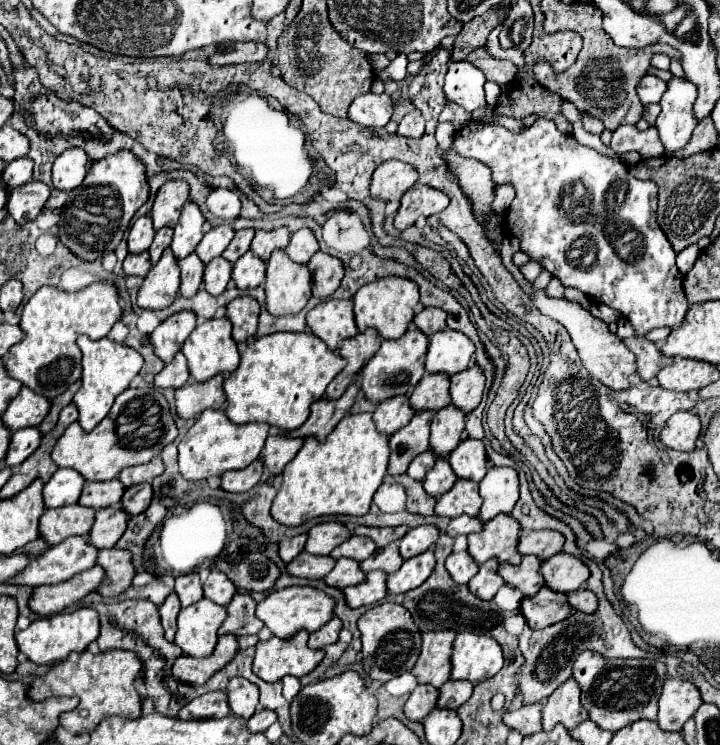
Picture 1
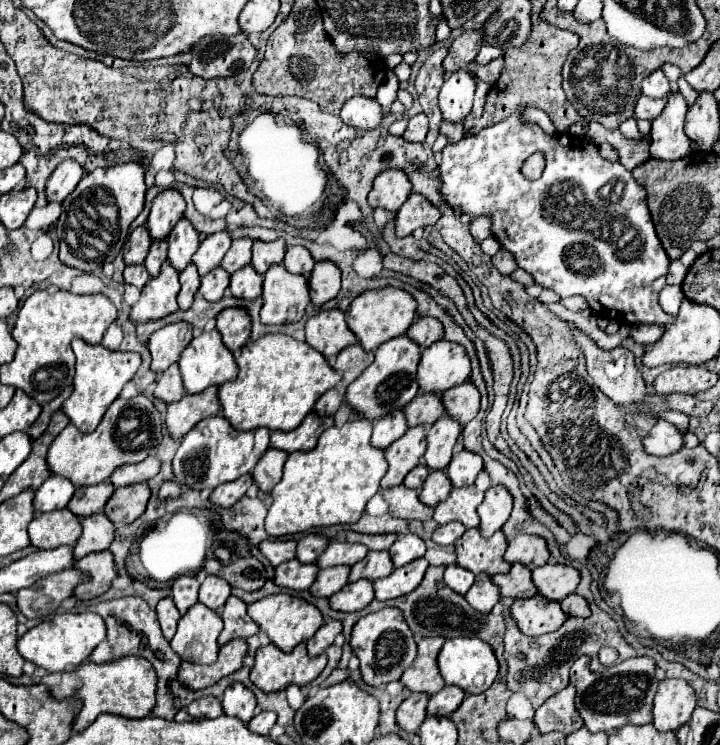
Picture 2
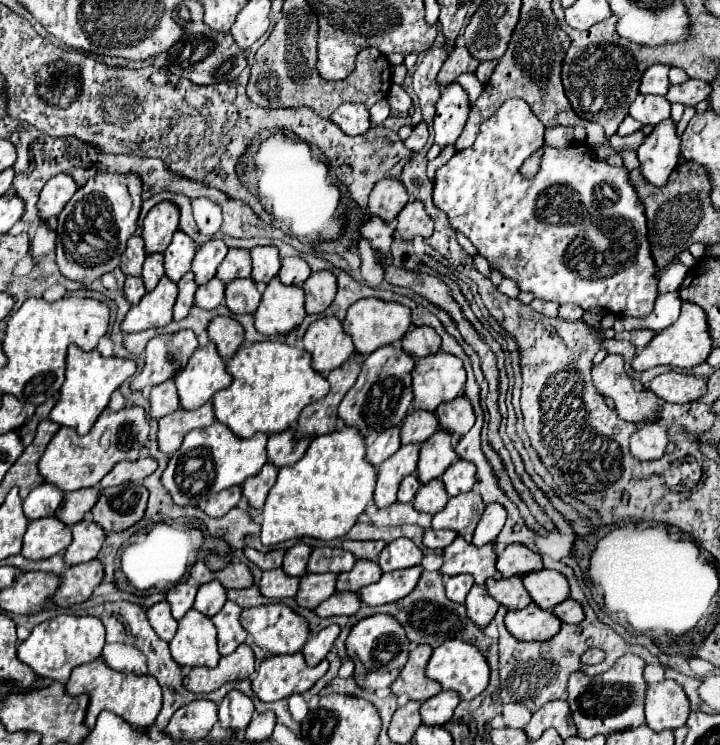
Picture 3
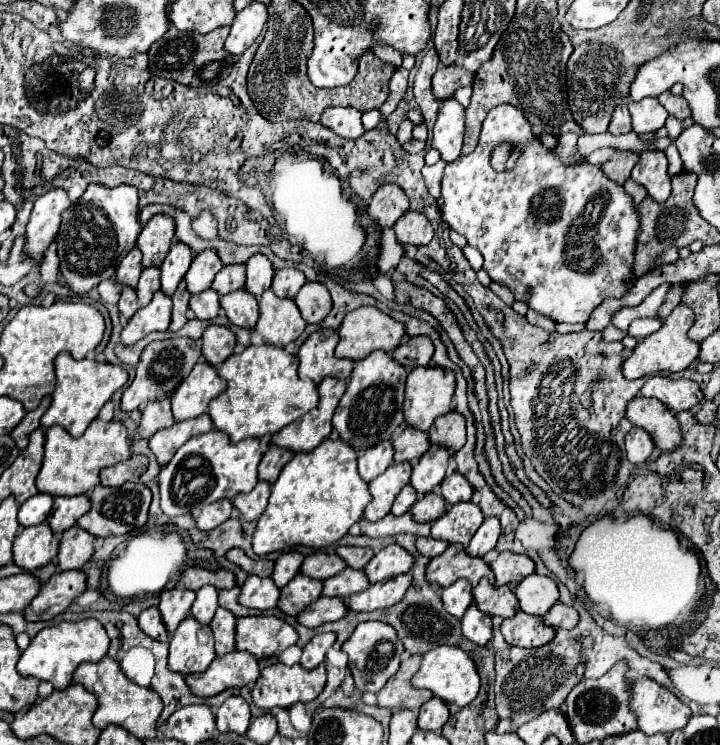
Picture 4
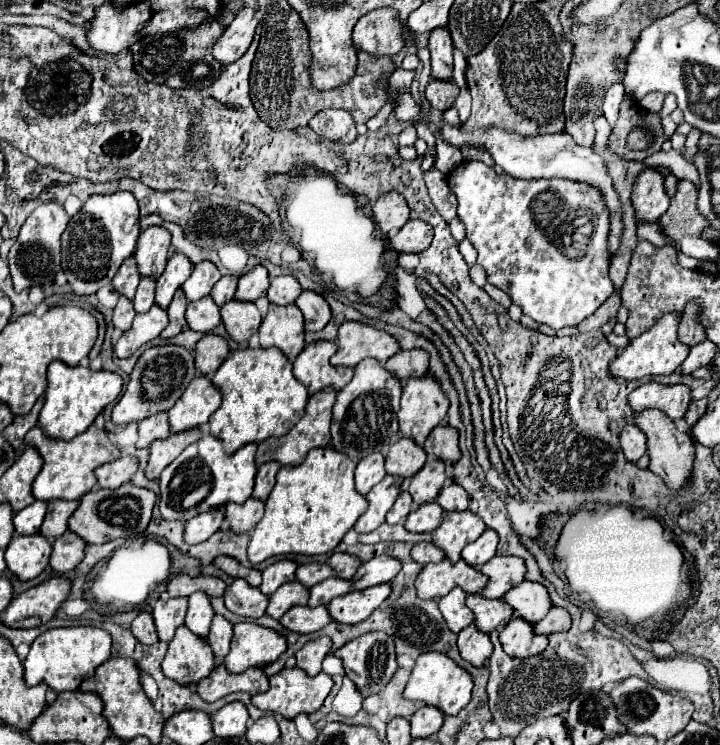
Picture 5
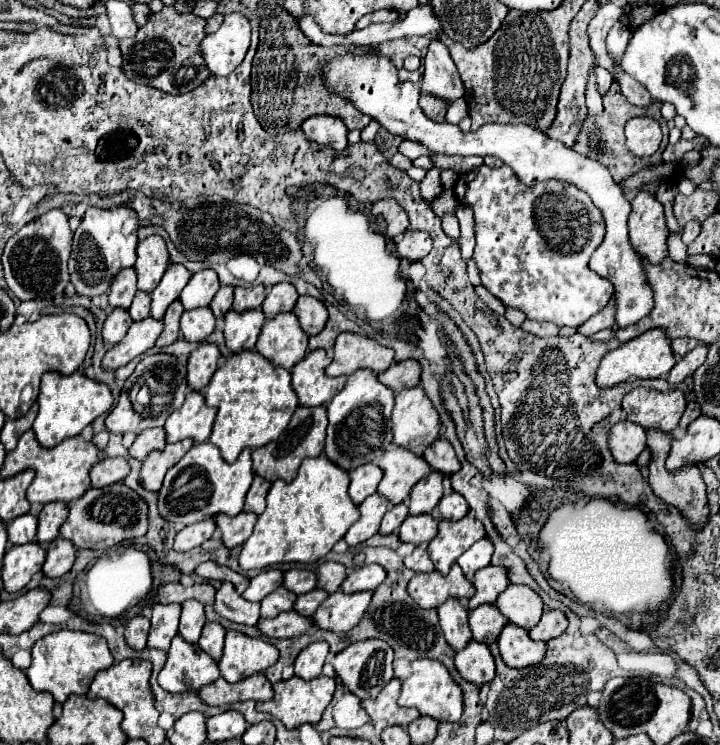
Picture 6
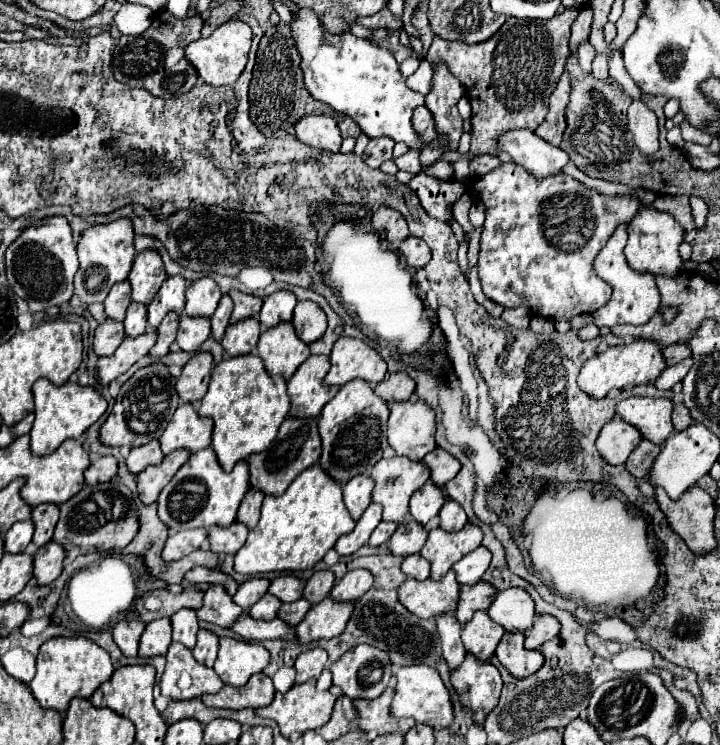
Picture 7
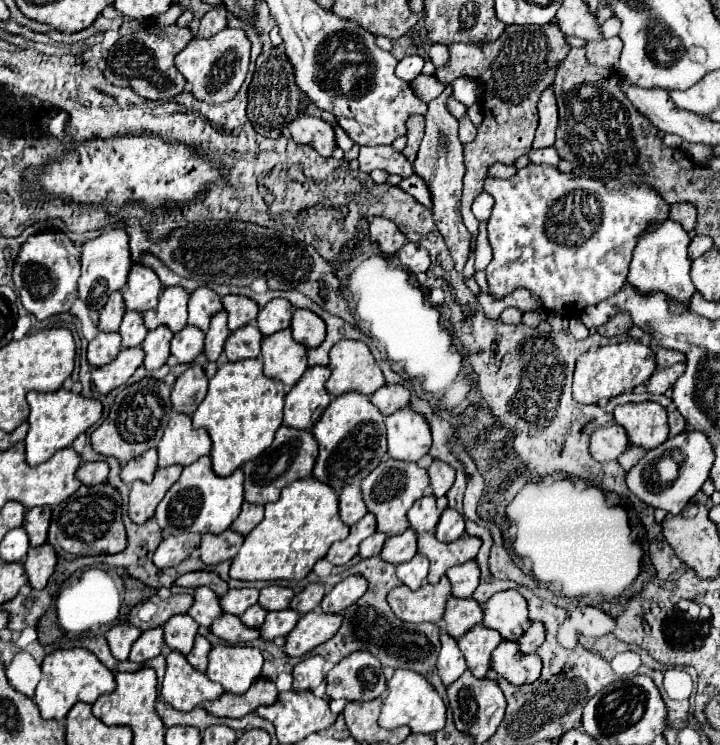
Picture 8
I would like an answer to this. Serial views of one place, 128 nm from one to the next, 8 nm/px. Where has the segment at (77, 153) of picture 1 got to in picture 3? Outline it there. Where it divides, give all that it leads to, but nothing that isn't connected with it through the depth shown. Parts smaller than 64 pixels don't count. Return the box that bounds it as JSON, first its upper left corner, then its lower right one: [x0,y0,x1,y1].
[38,172,78,220]

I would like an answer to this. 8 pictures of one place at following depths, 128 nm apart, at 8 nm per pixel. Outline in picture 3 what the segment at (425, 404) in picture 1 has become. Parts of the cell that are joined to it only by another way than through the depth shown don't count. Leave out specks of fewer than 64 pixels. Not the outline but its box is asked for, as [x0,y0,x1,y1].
[402,410,438,444]

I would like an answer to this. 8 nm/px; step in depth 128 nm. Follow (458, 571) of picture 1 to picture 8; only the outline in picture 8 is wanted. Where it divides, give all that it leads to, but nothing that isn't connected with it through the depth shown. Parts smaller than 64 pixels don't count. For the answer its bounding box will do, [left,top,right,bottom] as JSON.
[438,632,466,686]

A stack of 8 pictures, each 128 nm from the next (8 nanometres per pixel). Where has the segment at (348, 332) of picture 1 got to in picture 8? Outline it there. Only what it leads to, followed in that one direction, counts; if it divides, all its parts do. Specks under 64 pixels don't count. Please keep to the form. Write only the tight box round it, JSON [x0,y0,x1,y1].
[284,366,332,428]

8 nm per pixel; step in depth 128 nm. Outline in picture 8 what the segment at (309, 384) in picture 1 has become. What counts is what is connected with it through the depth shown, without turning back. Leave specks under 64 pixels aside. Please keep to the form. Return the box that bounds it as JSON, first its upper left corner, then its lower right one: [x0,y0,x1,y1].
[192,358,284,476]

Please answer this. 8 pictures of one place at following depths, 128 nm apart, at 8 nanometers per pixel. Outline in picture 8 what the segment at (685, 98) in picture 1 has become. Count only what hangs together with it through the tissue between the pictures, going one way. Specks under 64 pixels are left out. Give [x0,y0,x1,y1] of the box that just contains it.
[628,220,696,304]

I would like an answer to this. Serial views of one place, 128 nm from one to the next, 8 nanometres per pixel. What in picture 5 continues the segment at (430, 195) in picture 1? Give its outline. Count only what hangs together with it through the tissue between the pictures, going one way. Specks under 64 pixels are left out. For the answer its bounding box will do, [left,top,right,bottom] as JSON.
[390,220,432,252]

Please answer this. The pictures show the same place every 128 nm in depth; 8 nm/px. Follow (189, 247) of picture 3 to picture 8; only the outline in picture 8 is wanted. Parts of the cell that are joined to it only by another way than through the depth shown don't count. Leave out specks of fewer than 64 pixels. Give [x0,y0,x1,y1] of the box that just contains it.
[144,286,188,332]

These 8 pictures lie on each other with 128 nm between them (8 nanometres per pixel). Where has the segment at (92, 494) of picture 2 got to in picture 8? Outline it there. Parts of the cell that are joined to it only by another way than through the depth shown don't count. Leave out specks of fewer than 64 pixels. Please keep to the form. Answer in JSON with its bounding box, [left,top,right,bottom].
[24,508,50,546]

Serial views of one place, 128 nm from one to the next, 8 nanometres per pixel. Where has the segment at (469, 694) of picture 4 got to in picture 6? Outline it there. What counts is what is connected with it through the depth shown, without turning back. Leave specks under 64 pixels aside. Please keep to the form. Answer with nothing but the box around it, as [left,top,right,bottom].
[398,658,462,722]

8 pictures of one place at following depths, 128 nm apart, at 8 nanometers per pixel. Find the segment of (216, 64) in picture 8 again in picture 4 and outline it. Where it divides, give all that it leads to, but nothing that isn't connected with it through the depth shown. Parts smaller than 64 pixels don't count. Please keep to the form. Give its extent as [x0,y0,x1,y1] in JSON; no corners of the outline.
[226,2,268,56]

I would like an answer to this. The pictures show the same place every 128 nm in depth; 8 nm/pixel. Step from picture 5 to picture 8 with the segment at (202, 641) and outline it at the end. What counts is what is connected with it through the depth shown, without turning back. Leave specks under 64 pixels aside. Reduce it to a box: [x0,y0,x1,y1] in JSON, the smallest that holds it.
[162,650,224,710]

